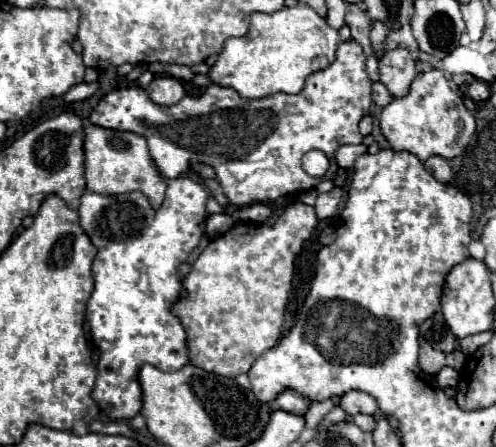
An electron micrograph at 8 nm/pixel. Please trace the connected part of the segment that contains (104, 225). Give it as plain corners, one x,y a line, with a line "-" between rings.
166,178
166,198
158,210
154,210
148,198
140,192
120,194
120,196
102,196
96,192
82,194
80,200
80,224
92,238
92,244
98,248
98,254
92,264
94,292
86,304
86,318
90,322
92,340
100,350
98,360
98,378
92,398
112,420
130,420
140,412
142,392
136,382
138,368
142,364
152,364
164,372
172,372
188,364
186,352
186,334
180,322
170,314
170,306
180,298
182,286
178,278
178,266
188,258
188,254
198,246
204,234
206,222
206,190
190,178

